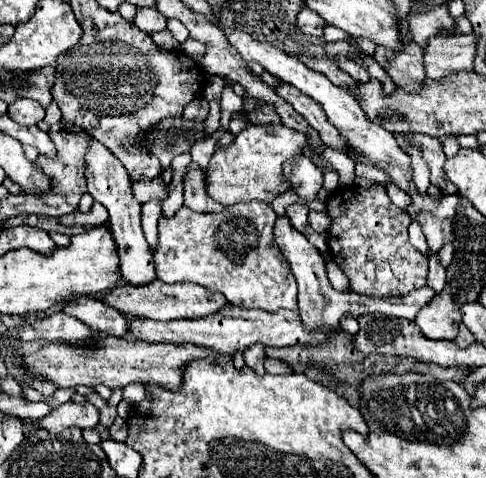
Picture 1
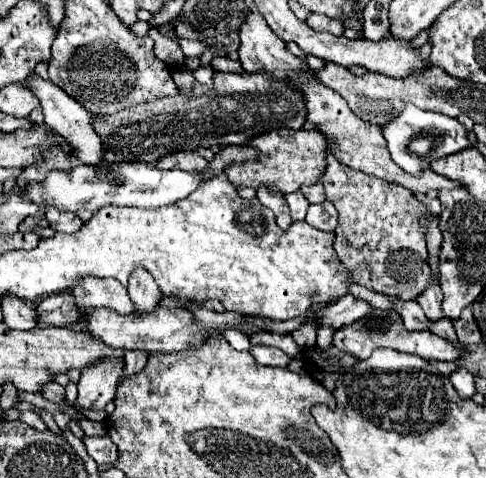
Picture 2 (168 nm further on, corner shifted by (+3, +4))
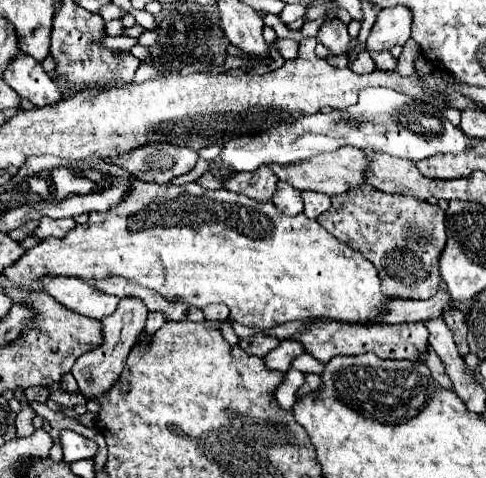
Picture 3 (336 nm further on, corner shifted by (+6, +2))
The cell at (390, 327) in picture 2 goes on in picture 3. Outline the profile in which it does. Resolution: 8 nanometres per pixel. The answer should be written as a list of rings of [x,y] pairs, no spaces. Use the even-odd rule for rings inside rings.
[[[330,319],[312,321],[302,335],[294,335],[294,341],[302,343],[304,351],[310,353],[320,363],[328,363],[336,355],[362,355],[374,351],[382,359],[410,359],[418,361],[420,353],[426,349],[428,343],[428,329],[422,321],[414,323],[398,323],[398,325],[346,325],[334,323]]]

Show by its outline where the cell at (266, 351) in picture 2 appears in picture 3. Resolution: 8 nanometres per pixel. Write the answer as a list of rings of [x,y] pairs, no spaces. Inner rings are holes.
[[[302,353],[300,357],[296,357],[292,361],[292,367],[298,369],[298,371],[302,371],[302,373],[316,373],[316,375],[320,375],[322,369],[324,369],[324,365],[320,365],[318,361],[314,361],[314,357],[308,355],[308,353]]]

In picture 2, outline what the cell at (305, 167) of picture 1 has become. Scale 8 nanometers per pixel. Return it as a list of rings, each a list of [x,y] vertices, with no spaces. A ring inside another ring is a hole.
[[[317,181],[317,183],[313,183],[313,185],[301,185],[299,191],[305,195],[305,199],[307,199],[309,203],[323,203],[323,201],[325,201],[325,191],[323,191],[321,181]]]

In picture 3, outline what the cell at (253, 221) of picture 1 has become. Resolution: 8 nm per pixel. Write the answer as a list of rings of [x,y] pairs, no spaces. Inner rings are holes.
[[[138,181],[138,187],[134,187],[134,191],[130,191],[130,195],[126,195],[126,199],[122,199],[122,203],[118,203],[118,207],[112,207],[110,211],[104,211],[104,213],[96,213],[96,211],[90,213],[88,223],[76,225],[62,239],[50,237],[50,239],[40,241],[36,247],[28,249],[14,265],[6,267],[6,271],[4,271],[4,275],[10,281],[14,281],[22,287],[30,285],[32,281],[38,281],[46,273],[88,277],[88,279],[106,279],[108,275],[122,275],[126,279],[140,283],[142,287],[158,291],[164,299],[170,299],[170,301],[176,299],[180,303],[190,303],[200,309],[206,305],[212,305],[212,303],[224,303],[230,309],[230,321],[254,327],[258,331],[270,331],[270,327],[278,327],[288,321],[302,321],[302,319],[310,319],[310,317],[324,317],[324,319],[332,319],[332,321],[348,323],[348,325],[370,325],[370,323],[374,323],[376,317],[386,315],[386,303],[392,299],[380,291],[380,277],[378,277],[376,267],[362,253],[354,251],[350,245],[338,241],[334,235],[330,235],[326,229],[322,229],[318,221],[308,219],[304,213],[294,215],[294,217],[282,215],[282,211],[278,211],[272,203],[256,203],[256,199],[250,199],[246,195],[232,193],[226,189],[210,191],[210,189],[200,187],[198,183],[188,183],[186,187],[176,187],[176,185],[158,185],[158,183],[140,183]]]

